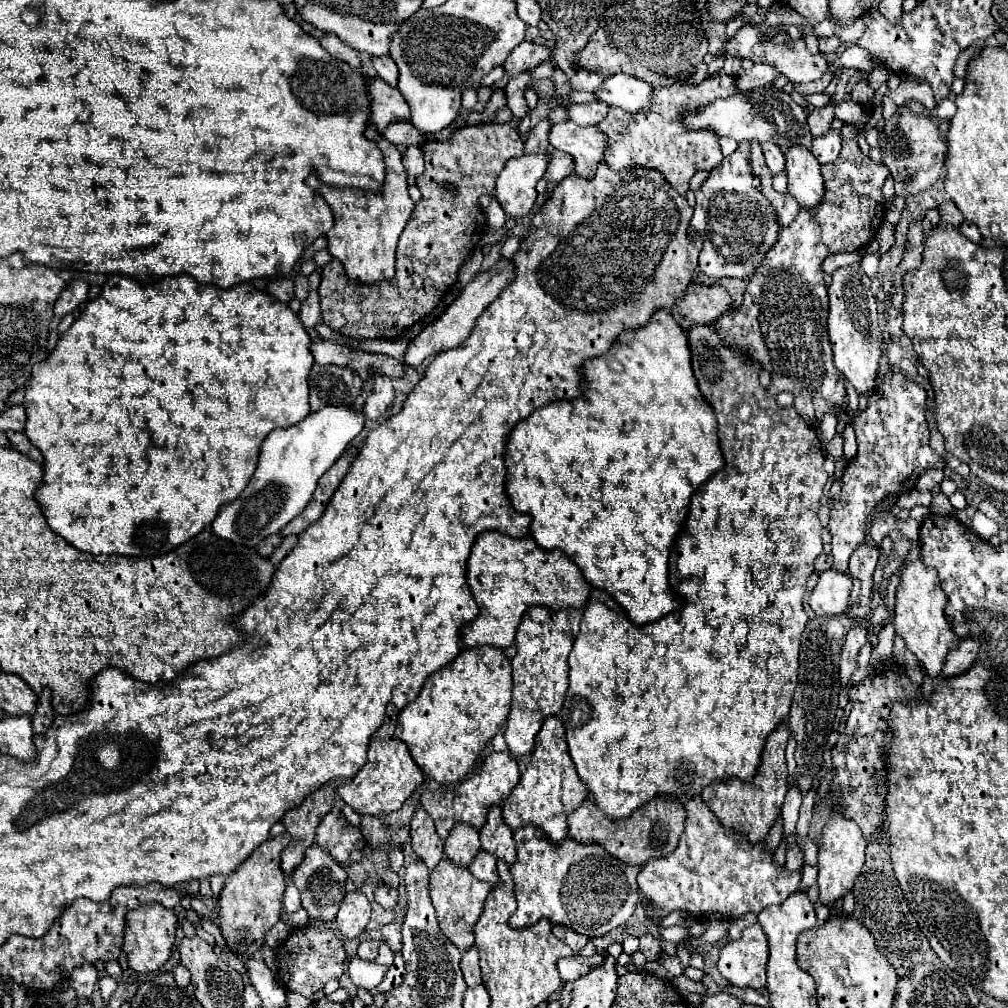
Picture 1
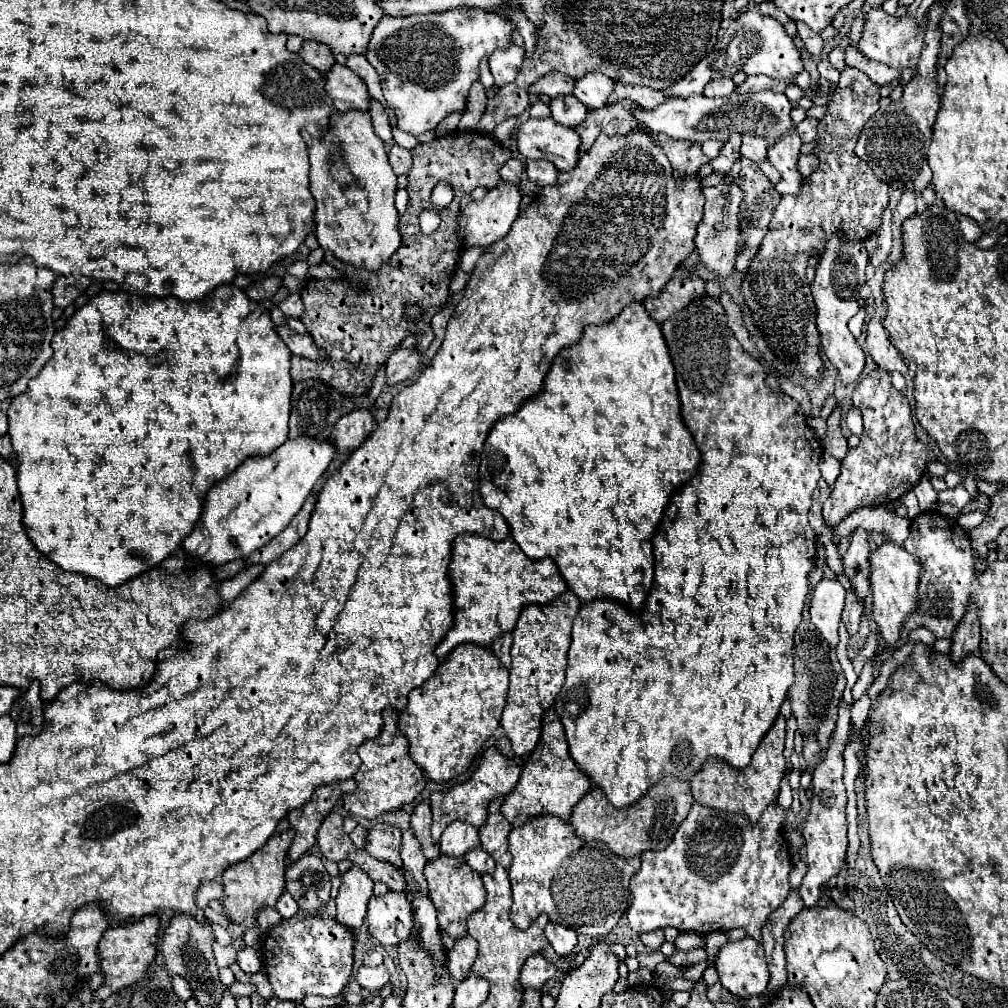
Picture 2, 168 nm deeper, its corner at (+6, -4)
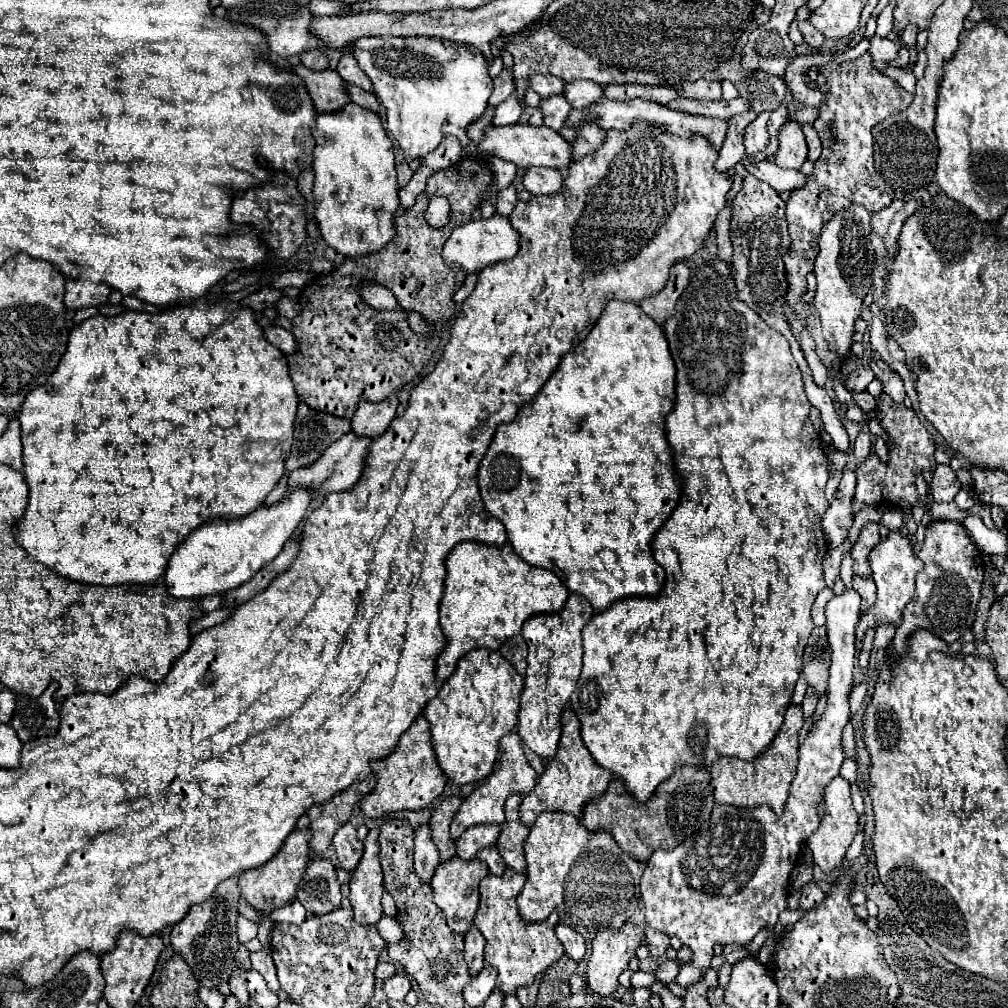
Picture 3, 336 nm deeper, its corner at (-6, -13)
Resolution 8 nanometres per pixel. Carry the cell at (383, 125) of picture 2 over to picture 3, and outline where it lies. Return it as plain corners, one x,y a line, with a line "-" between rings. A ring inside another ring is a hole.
347,84
347,90
349,90
349,96
355,104
359,104
363,108
369,108
373,112
381,112
381,104
373,94
369,94
369,92
361,90
359,86
353,86
353,84

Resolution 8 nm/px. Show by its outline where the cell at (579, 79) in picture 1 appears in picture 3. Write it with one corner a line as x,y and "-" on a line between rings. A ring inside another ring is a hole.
539,74
539,76
531,76
531,88
541,94
543,98
545,96
561,96
563,94
563,88
565,88
565,80
559,80
557,76
551,76
551,74

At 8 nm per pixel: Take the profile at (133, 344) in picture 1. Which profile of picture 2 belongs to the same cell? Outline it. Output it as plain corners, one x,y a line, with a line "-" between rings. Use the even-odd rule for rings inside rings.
221,285
217,287
209,297
205,297
203,301
195,301
195,303
185,303
185,301
179,301
179,299
173,299
173,297
167,297
167,299
159,299
159,297
139,297
139,295
129,295
127,291
103,291
99,295
95,295
87,305
83,305
69,321
63,329
59,329
53,337
53,357
51,361
47,363
47,367
43,367
43,371
31,379
31,383
27,385
27,391
13,397
11,399
11,405
9,405
9,411
7,411
7,421
9,421
9,437
11,437
11,445
17,453
17,485
19,485
19,493
21,493
21,503
23,503
23,527
25,527
25,533
27,537
31,539
31,543
35,543
35,547
49,557
49,561
53,561
55,565
59,565
63,571
73,571
73,573
81,573
81,575
89,575
89,577
95,577
99,581
103,581
105,585
109,587
117,587
117,585
123,585
125,581
145,573
147,569
159,565
163,559
167,559
167,555
171,555
173,551
177,551
181,547
181,541
185,539
185,535
191,533
195,521
199,519
199,511
203,507
203,499
209,491
209,487
215,483
215,481
221,481
223,477
231,475
235,471
235,467
239,467
247,457
265,457
269,455
271,451
275,451
277,447
283,445
283,441
287,441
287,423
289,423
289,409
291,409
291,391
293,391
293,381
291,381
291,375
289,375
289,369
291,369
291,351
287,349
287,345
279,339
279,335
275,333
275,325
269,317
269,313
265,309
261,309
259,305
251,303
245,293
233,285

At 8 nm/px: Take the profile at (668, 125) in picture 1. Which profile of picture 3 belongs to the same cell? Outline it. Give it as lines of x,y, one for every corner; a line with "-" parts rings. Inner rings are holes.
599,124
581,126
577,140
573,142
573,158
579,160
579,158
595,152
601,146
601,142
605,140
605,134
607,132
603,132
603,128
599,128

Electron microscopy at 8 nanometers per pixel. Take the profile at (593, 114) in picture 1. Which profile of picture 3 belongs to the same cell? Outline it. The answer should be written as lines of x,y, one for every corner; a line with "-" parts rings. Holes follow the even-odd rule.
551,96
551,98
543,100
539,108
545,114
545,126
555,128
557,132
561,128
565,128
567,116
573,112
573,108
571,108
571,104
567,104
567,98
565,96

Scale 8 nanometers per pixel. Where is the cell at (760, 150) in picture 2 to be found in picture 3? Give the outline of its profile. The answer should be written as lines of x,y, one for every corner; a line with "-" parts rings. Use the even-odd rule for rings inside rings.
763,112
757,116
755,122
745,128
745,150
749,156
761,156
769,146
769,134
767,134
767,122
771,118
771,112

